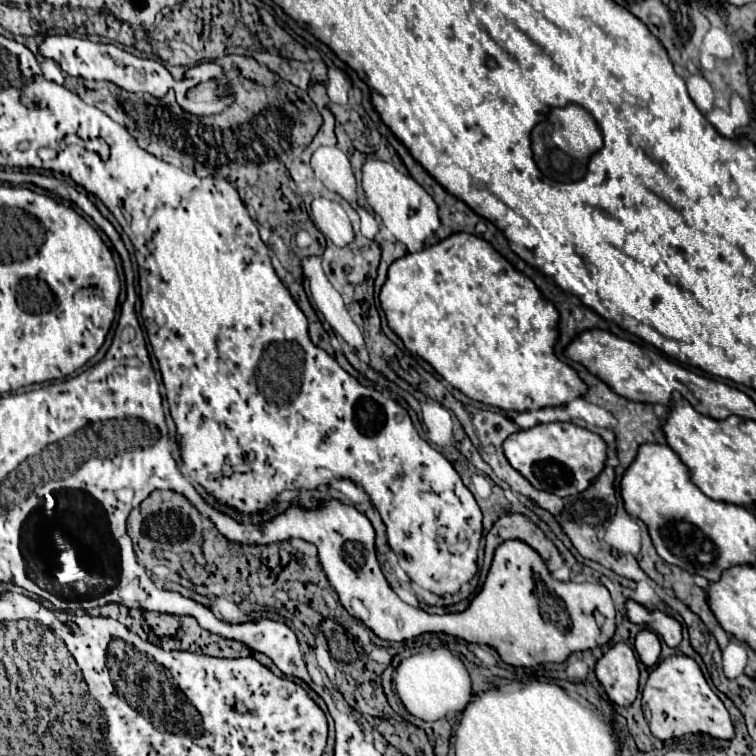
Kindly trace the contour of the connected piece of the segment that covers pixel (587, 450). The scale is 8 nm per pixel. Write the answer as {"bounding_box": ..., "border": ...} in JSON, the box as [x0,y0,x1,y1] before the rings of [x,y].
{"bounding_box":[503,421,605,497],"border":[[[569,421],[537,423],[531,429],[521,429],[503,441],[503,451],[511,467],[519,471],[535,489],[549,491],[557,497],[585,491],[605,465],[603,439],[597,433]]]}

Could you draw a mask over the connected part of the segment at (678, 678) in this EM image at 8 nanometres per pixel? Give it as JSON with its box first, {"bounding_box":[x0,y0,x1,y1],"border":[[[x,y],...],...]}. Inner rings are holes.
{"bounding_box":[641,655,735,741],"border":[[[673,655],[661,661],[655,667],[655,671],[649,675],[641,701],[651,735],[661,741],[683,737],[689,733],[705,733],[715,739],[735,737],[729,711],[707,685],[699,665],[687,655]]]}

